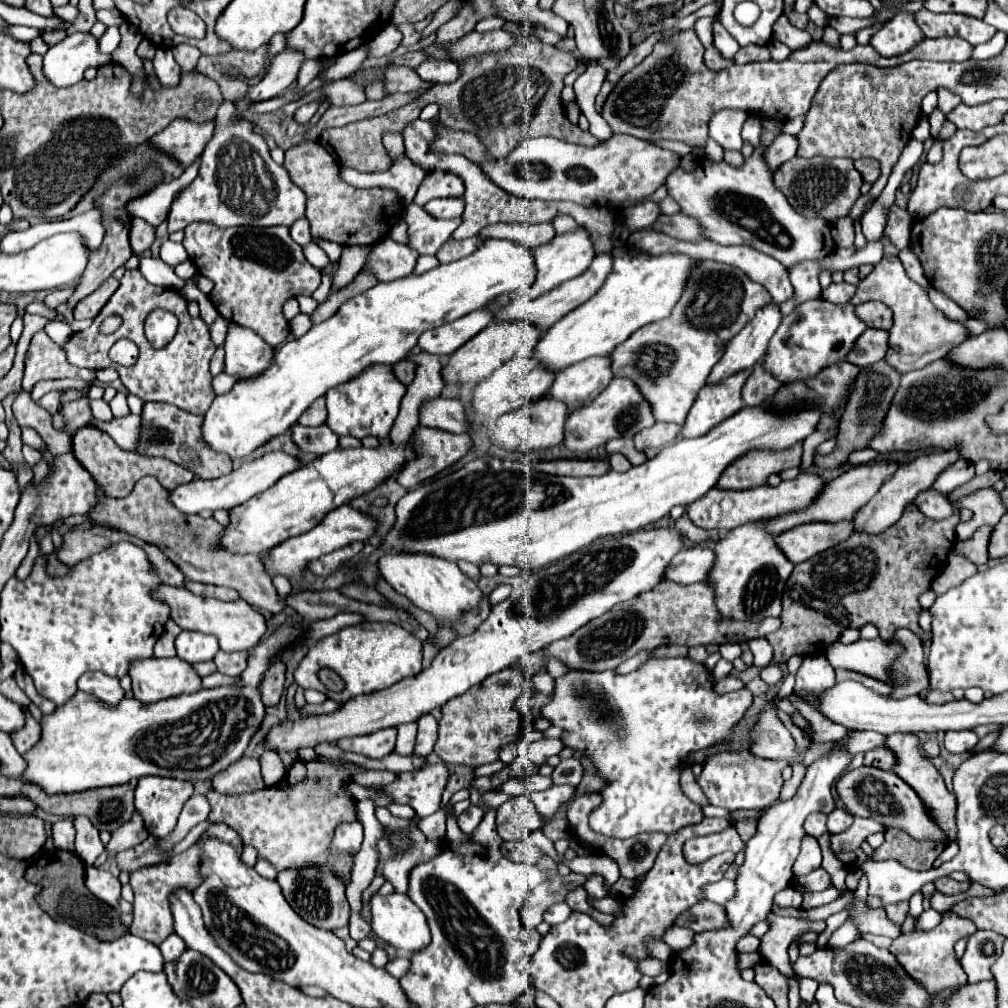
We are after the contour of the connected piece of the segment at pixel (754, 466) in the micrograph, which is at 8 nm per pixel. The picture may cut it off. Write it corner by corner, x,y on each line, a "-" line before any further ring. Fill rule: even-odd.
802,442
782,452
754,450
738,458
738,462
732,462
730,468
722,472
718,486
726,490
748,490
748,488
762,486
766,484
766,478
770,474
778,474
786,468
798,468
800,456
802,456

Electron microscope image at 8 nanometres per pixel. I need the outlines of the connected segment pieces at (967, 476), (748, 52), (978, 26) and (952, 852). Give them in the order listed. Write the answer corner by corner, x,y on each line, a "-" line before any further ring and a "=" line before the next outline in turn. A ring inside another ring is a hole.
960,460
954,466
950,466
946,472
942,472
942,476
934,482
934,490
940,490
942,494
948,494
952,490
956,490
958,486
970,482
976,476
974,472
974,464
968,460
=
746,46
740,48
734,56
736,64
748,64
748,62
762,62
762,60
770,60
770,50
768,46
=
926,8
914,14
918,28
924,32
926,38
940,38
940,36
960,36
968,40
972,46
988,42
994,34
996,28
966,14
934,14
=
950,842
946,844
942,854
935,860
933,865
937,865
937,868
944,862
950,861
959,852
959,846
956,842

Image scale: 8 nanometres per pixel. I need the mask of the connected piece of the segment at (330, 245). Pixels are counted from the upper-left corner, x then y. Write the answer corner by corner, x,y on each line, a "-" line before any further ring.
318,238
318,242
316,244
318,244
318,246
320,246
320,248
322,248
325,251
330,261
335,262
340,259
340,256
343,251
342,246
321,238

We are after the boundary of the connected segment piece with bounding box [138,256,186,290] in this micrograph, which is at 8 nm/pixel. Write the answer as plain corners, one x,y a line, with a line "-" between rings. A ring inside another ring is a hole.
142,256
138,270
142,272
142,276
150,284
156,284
156,286
166,286
166,288
180,290
186,284
184,280
180,280
174,274
174,270
168,264
164,264
160,258
154,258
154,256

